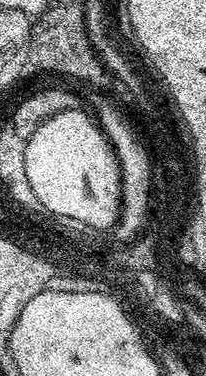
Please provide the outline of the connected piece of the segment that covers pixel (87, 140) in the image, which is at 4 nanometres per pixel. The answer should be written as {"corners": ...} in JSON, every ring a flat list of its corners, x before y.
{"corners":[[85,109,61,111,40,123,35,134,27,139,26,166,37,201,45,202,57,213,85,219,93,227,100,224,100,232,104,232,104,224,112,220,112,202,119,207,122,205,122,174,118,171,118,158,102,127]]}

